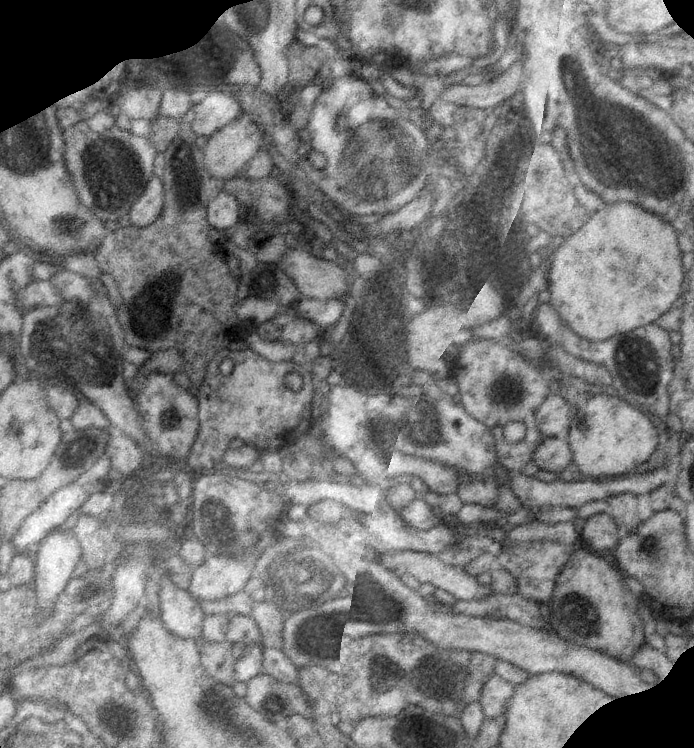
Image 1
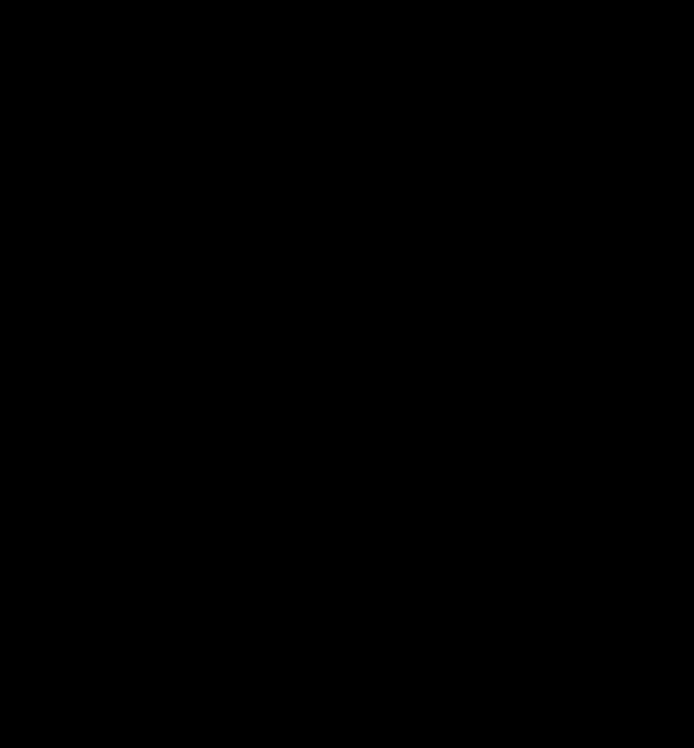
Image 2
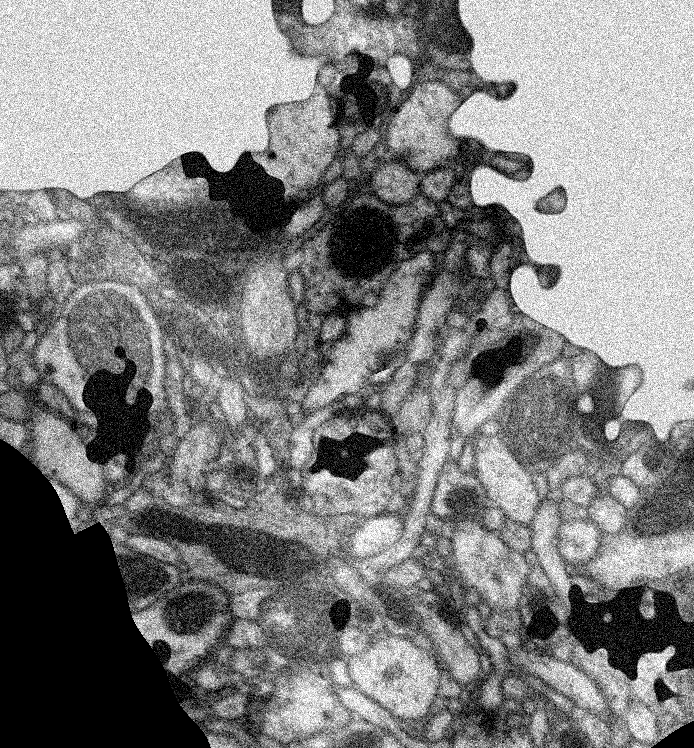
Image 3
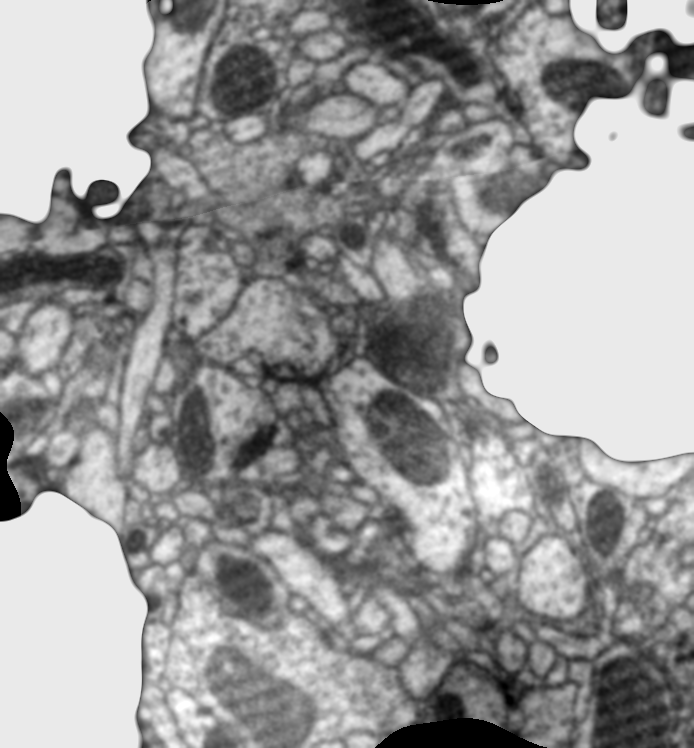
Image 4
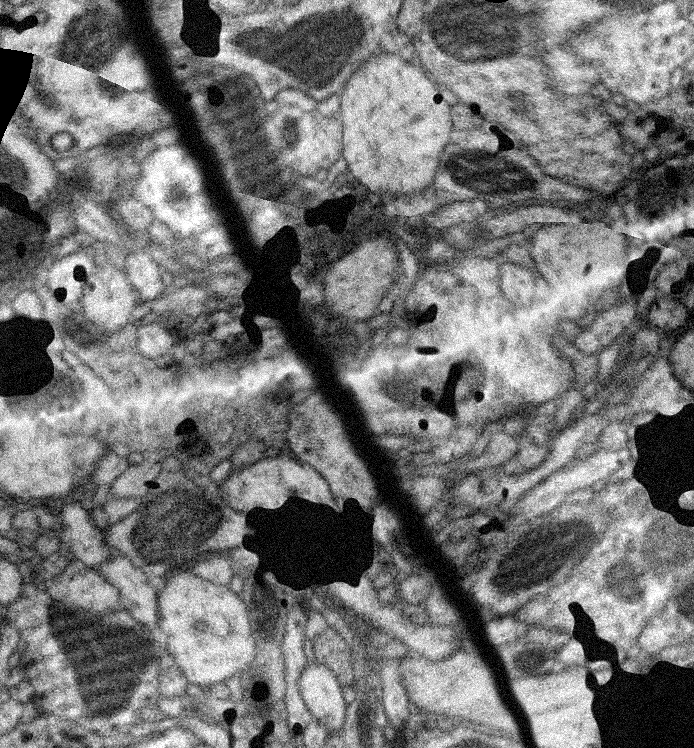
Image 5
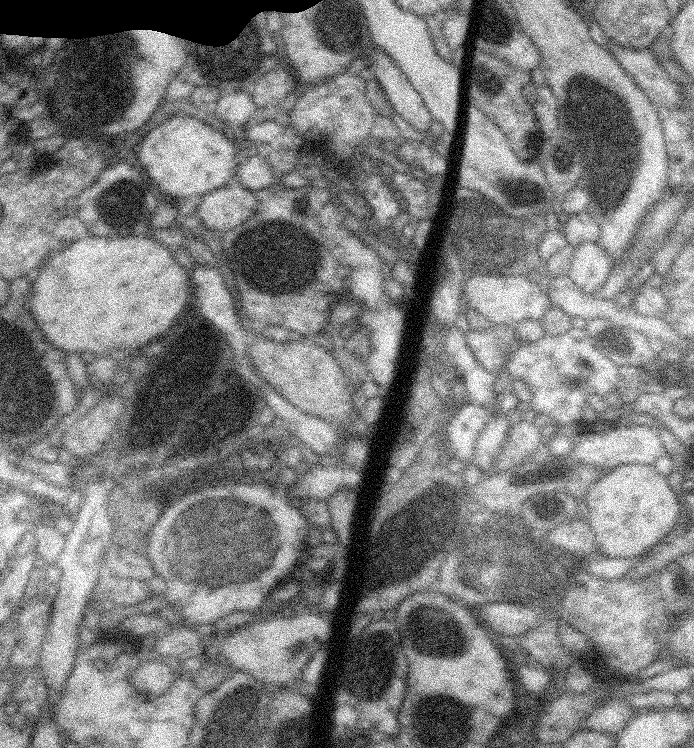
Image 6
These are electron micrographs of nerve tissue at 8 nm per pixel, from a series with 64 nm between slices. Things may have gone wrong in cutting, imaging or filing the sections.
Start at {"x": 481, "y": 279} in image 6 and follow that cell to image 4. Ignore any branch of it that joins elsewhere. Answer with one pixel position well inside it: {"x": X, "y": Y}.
{"x": 157, "y": 468}

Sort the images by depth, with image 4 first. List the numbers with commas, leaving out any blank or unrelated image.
4, 5, 1, 3, 6

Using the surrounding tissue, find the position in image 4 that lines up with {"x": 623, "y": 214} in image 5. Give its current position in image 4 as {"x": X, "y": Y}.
{"x": 602, "y": 647}

